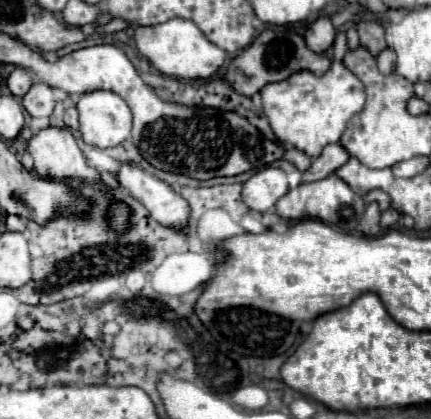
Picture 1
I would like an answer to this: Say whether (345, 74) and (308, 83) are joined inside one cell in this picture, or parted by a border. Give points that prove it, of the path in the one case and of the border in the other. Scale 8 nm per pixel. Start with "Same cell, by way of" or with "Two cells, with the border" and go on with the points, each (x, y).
Same cell, by way of (347, 79)

